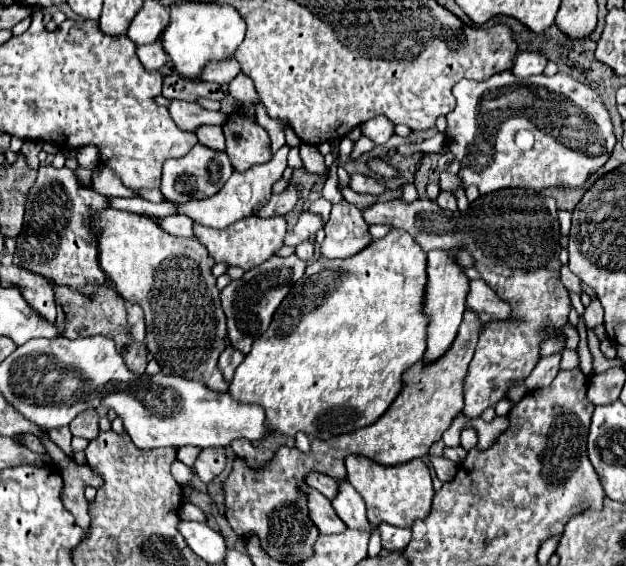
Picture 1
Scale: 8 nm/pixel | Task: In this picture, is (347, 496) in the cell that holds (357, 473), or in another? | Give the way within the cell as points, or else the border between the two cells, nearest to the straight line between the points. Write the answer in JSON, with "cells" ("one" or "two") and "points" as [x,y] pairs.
{"cells":"two","points":[[346,479],[363,497],[367,507],[366,515],[373,528]]}

